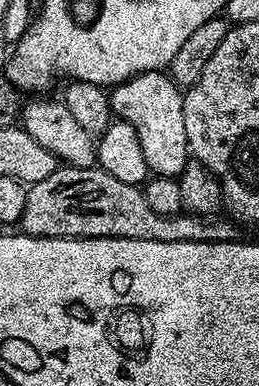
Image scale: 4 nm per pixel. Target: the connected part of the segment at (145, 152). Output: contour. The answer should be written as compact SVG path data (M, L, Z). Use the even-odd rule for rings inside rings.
M167 71L144 72L115 85L110 92L110 101L119 119L134 126L138 142L142 142L142 155L146 157L149 173L179 178L190 163L186 118L182 118L184 92L180 85L175 84Z

